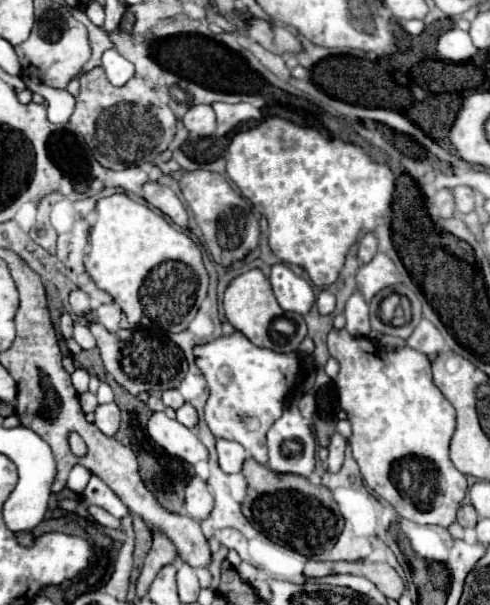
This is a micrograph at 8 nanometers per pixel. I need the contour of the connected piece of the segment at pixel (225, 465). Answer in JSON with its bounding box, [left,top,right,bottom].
[216,439,246,473]

